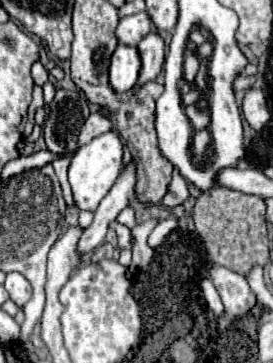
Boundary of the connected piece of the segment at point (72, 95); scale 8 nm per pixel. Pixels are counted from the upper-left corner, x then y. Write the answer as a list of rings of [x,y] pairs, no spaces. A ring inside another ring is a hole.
[[[60,90],[56,92],[52,104],[50,104],[50,112],[46,116],[46,122],[44,122],[44,130],[48,134],[44,134],[44,140],[46,140],[46,148],[52,152],[52,154],[58,154],[60,158],[56,158],[52,162],[58,178],[60,178],[60,184],[62,184],[62,190],[64,190],[64,200],[68,206],[74,206],[74,200],[72,200],[72,190],[70,190],[70,184],[68,184],[68,166],[70,166],[70,160],[72,156],[76,154],[78,150],[78,130],[82,128],[82,122],[88,118],[90,114],[90,108],[86,104],[86,96],[82,92],[68,92],[68,90]]]

